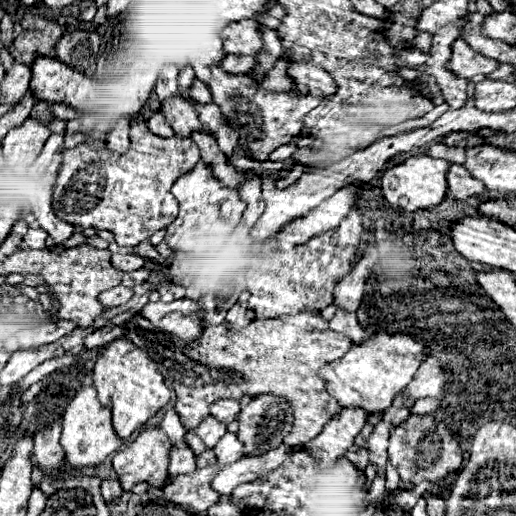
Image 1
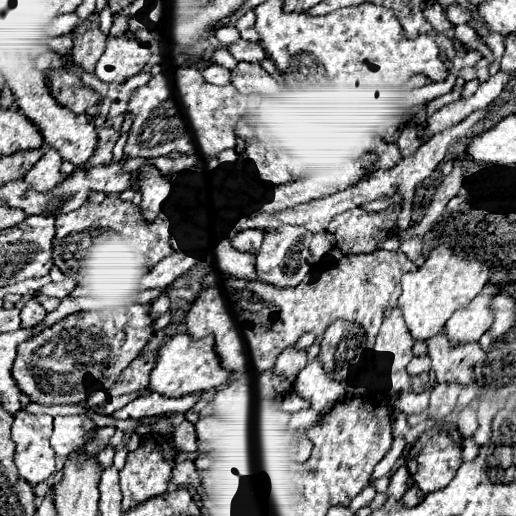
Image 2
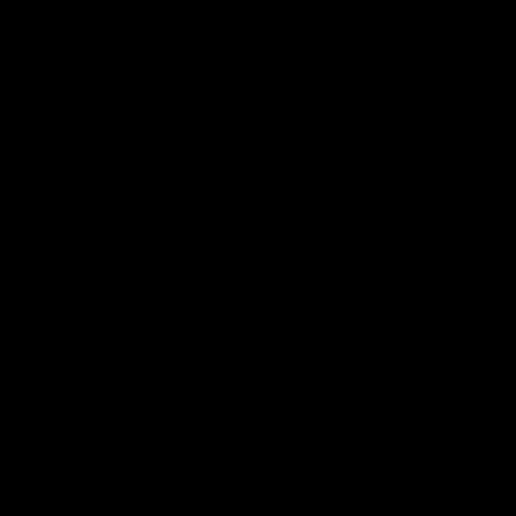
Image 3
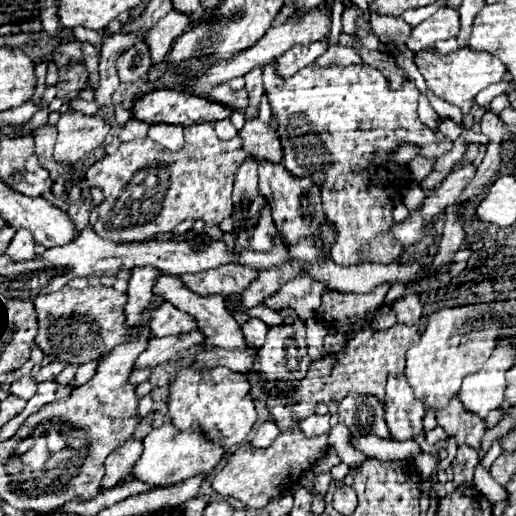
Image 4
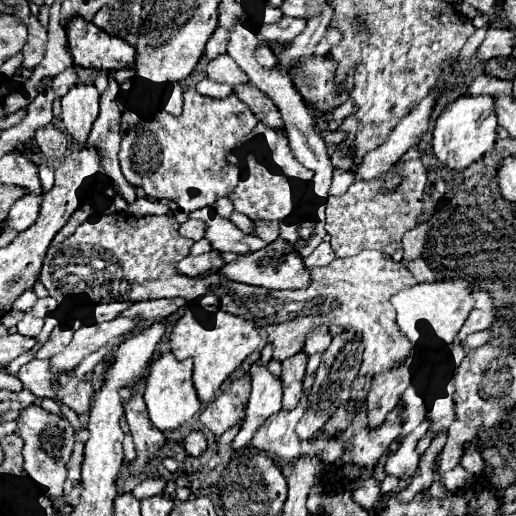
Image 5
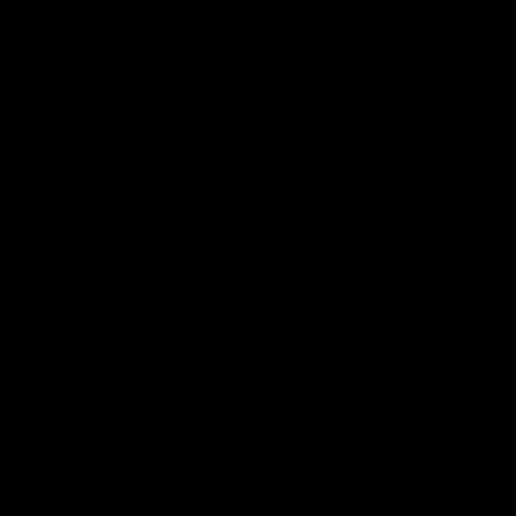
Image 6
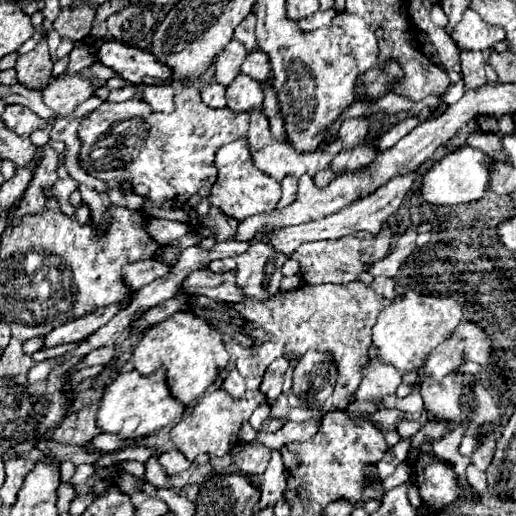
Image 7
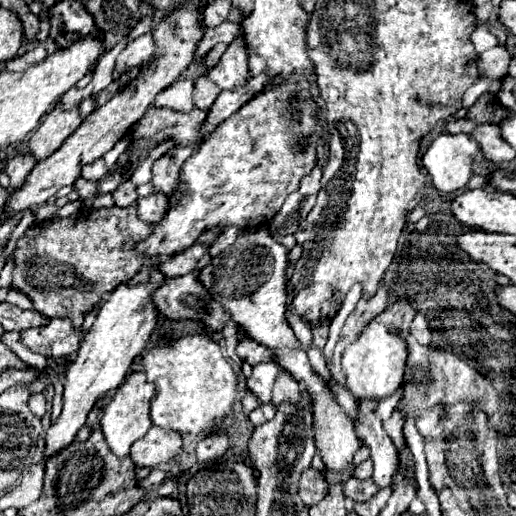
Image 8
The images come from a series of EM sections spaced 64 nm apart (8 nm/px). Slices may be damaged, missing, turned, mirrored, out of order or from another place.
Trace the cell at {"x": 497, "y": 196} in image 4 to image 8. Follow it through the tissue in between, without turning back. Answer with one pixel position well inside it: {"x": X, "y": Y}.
{"x": 450, "y": 159}

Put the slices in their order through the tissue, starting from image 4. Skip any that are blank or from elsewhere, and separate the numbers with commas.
4, 2, 7, 1, 5, 8

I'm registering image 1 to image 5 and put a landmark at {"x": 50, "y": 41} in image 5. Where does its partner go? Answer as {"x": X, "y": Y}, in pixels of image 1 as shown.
{"x": 4, "y": 70}

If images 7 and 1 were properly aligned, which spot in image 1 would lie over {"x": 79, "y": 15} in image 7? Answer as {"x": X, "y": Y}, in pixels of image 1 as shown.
{"x": 33, "y": 43}

